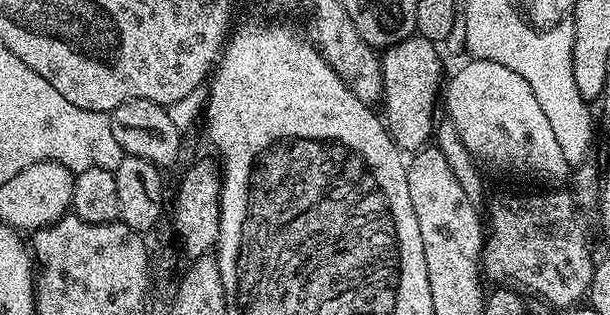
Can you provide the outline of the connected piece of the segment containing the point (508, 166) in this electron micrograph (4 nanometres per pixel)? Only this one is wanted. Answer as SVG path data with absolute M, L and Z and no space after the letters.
M473 58L466 66L461 66L453 74L453 79L443 86L443 110L448 121L455 124L455 132L459 132L459 140L467 144L467 148L486 167L494 166L513 178L522 178L525 182L542 182L545 188L561 188L570 181L571 167L563 160L563 152L555 141L555 131L551 128L543 108L539 108L539 100L535 100L535 92L531 92L531 84L519 76L519 72L511 72L511 68L503 68L503 64L495 64L486 58Z

